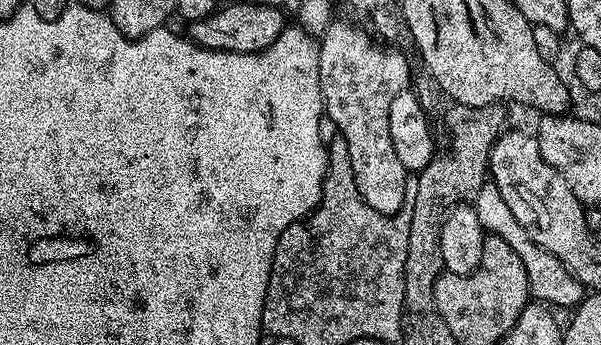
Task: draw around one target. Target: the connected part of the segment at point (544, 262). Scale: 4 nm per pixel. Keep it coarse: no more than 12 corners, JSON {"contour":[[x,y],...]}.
{"contour":[[492,181],[473,208],[483,232],[520,257],[530,294],[573,309],[582,282],[512,217]]}

